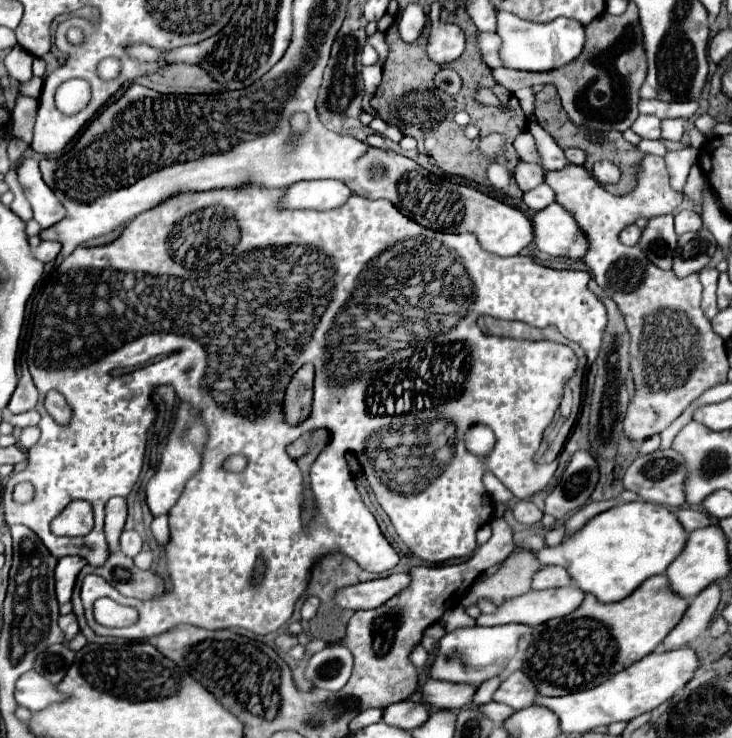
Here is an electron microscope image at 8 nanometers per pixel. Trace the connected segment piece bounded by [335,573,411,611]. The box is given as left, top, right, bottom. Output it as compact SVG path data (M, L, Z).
M393 573L383 579L367 581L367 583L357 583L351 587L345 587L337 593L335 601L343 609L375 609L387 603L391 597L395 597L399 591L403 591L411 583L409 573Z

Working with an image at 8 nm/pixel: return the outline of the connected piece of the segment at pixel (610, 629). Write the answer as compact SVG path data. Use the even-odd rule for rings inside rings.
M665 575L647 579L619 603L605 605L595 601L593 595L587 595L571 615L535 627L533 645L523 659L523 671L533 679L537 691L547 697L593 689L649 655L681 621L687 607L687 599L671 591Z

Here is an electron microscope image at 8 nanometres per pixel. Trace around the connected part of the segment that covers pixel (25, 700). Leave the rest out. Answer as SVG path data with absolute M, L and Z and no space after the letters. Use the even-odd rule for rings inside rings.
M29 671L17 679L15 701L17 701L17 705L27 707L33 713L37 713L53 703L61 703L63 699L67 699L67 695L63 695L57 689L57 685L49 683L37 671Z

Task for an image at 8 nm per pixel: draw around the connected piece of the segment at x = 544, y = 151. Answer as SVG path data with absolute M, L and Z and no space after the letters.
M529 123L529 133L537 141L537 151L541 155L545 171L557 171L557 169L563 169L563 167L571 165L571 161L565 157L563 149L553 141L553 137L541 125Z

